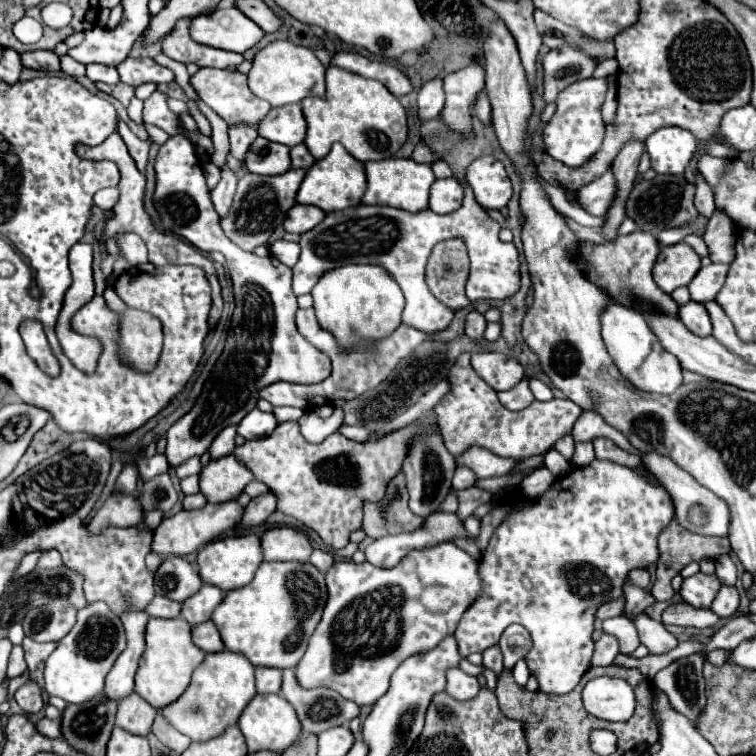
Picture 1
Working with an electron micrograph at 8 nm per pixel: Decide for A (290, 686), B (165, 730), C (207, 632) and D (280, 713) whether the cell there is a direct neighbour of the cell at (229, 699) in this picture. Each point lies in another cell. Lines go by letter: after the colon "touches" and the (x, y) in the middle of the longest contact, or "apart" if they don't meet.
A: apart
B: touches (174, 726)
C: touches (216, 651)
D: touches (244, 708)

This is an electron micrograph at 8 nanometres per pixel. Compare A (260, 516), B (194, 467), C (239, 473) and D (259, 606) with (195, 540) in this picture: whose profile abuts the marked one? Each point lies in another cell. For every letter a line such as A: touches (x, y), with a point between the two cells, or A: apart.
A: touches (240, 518)
B: apart
C: touches (222, 502)
D: apart

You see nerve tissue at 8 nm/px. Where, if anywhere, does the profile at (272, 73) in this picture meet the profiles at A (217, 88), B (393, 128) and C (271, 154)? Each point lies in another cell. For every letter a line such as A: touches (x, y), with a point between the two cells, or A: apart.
A: touches (254, 93)
B: touches (325, 89)
C: apart

